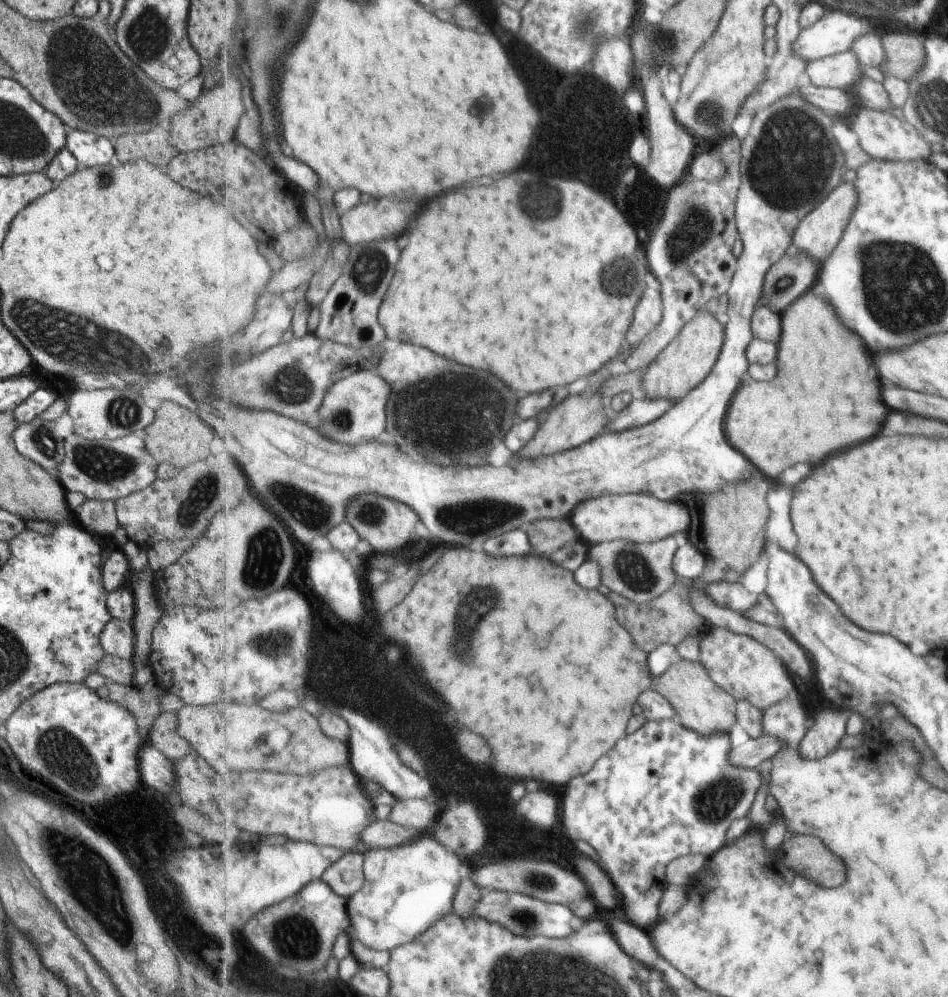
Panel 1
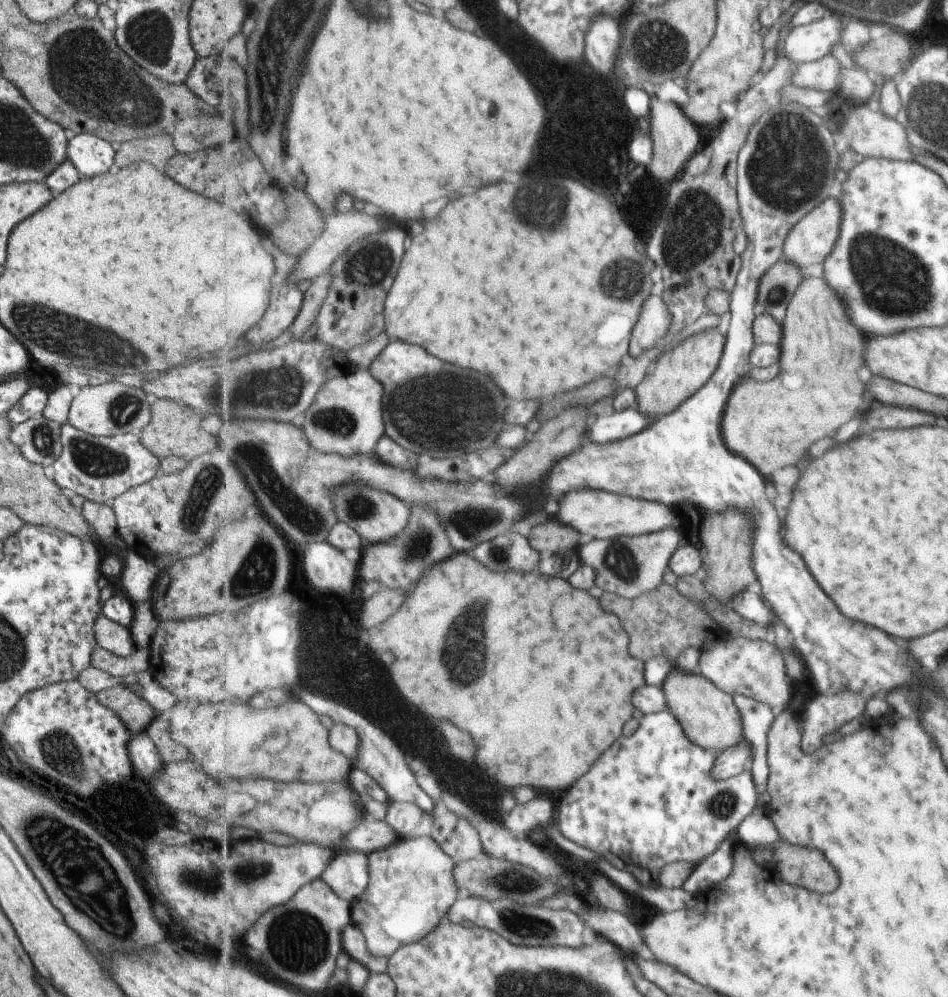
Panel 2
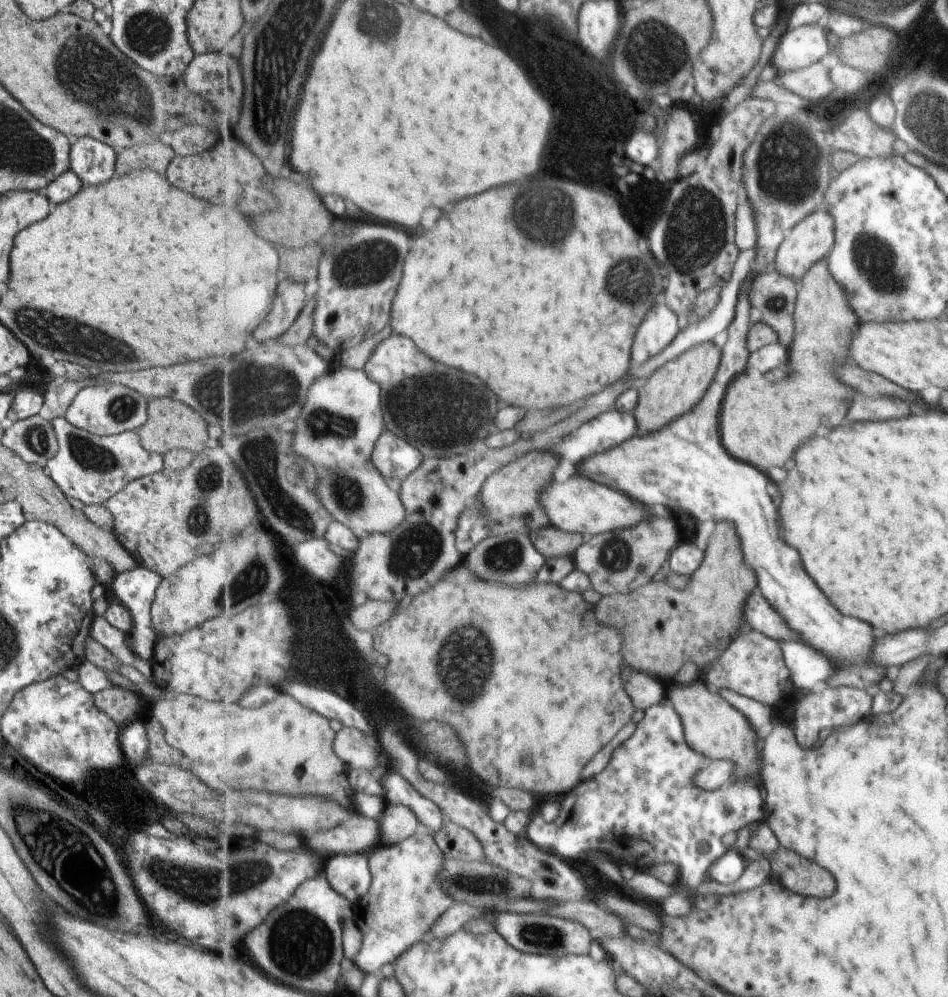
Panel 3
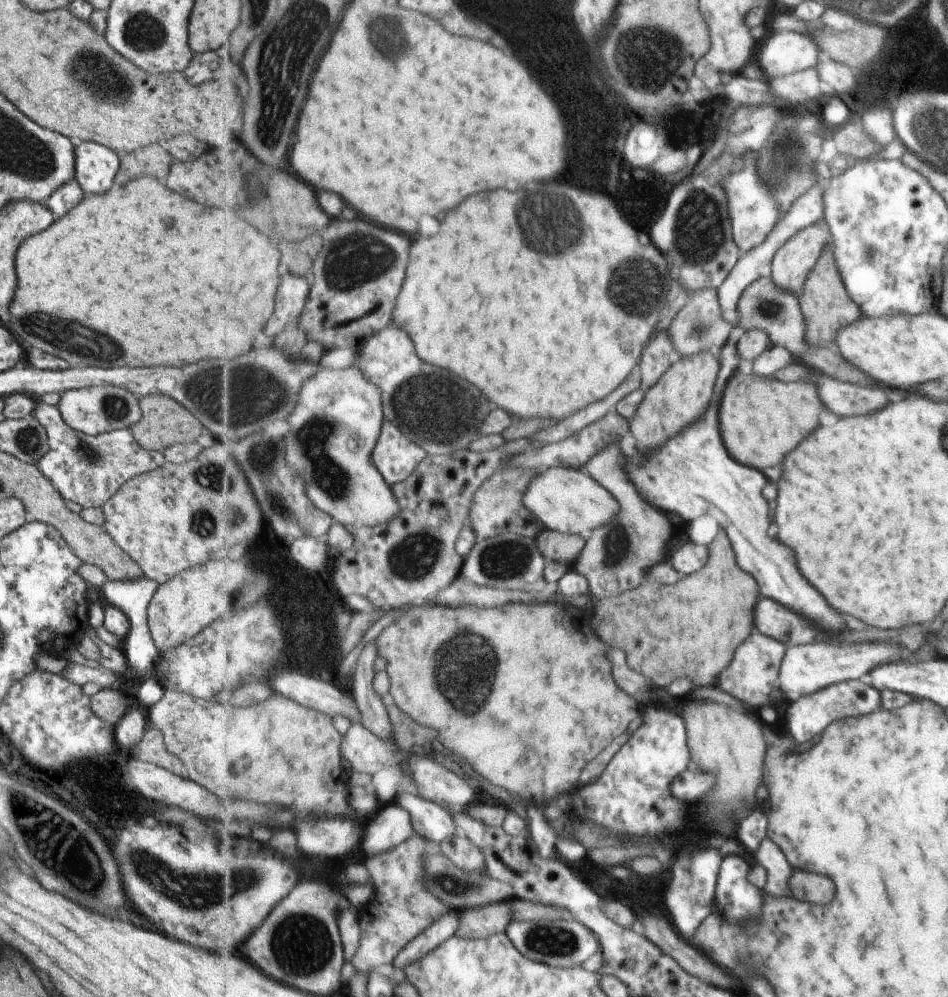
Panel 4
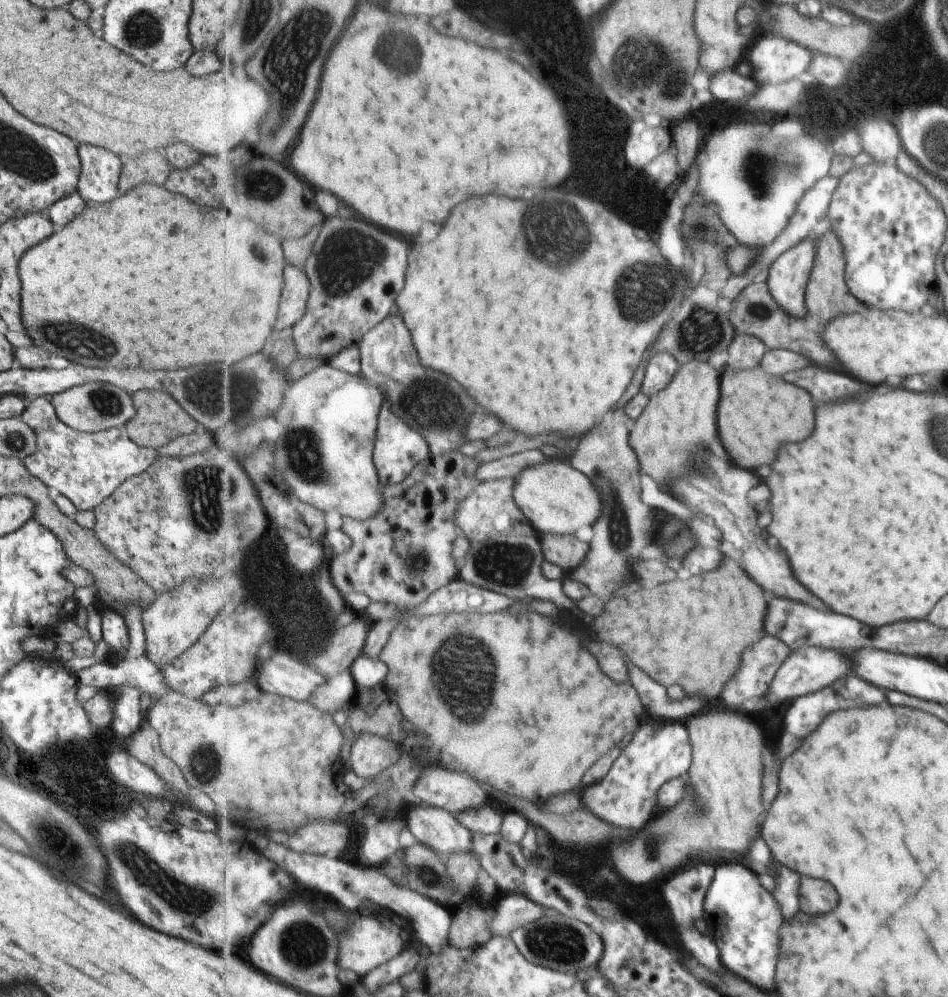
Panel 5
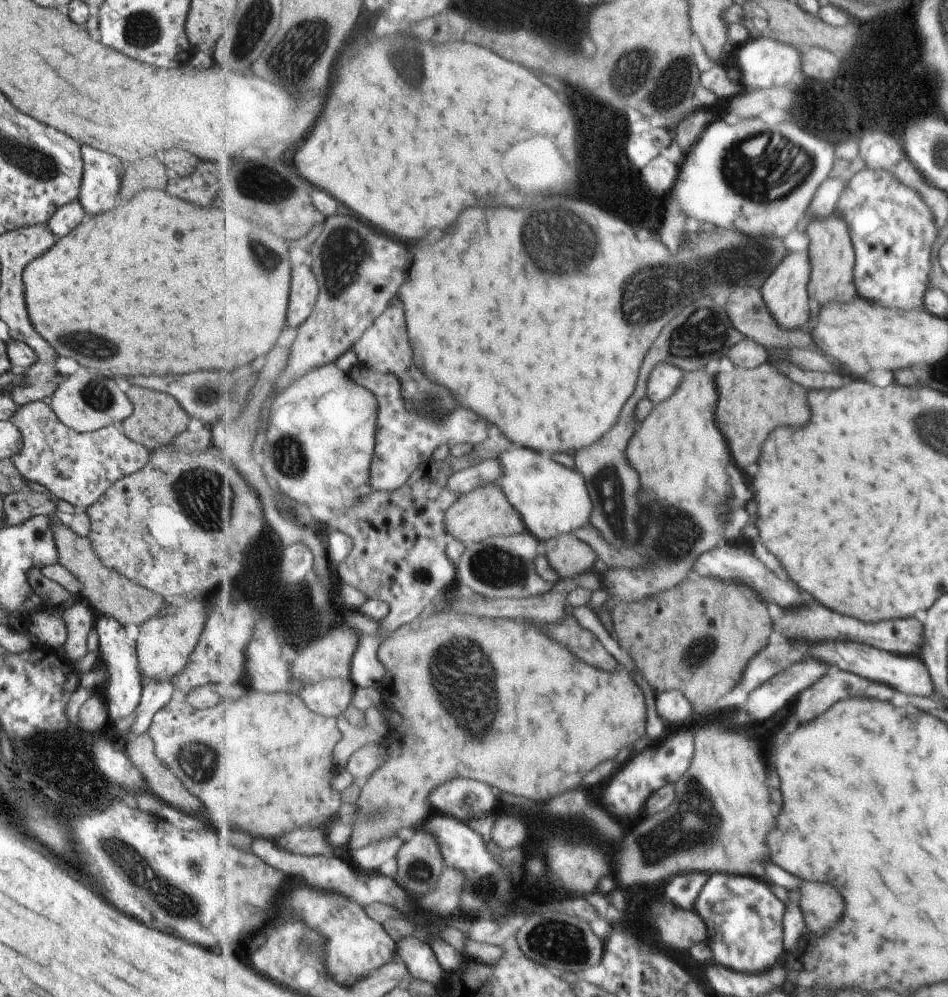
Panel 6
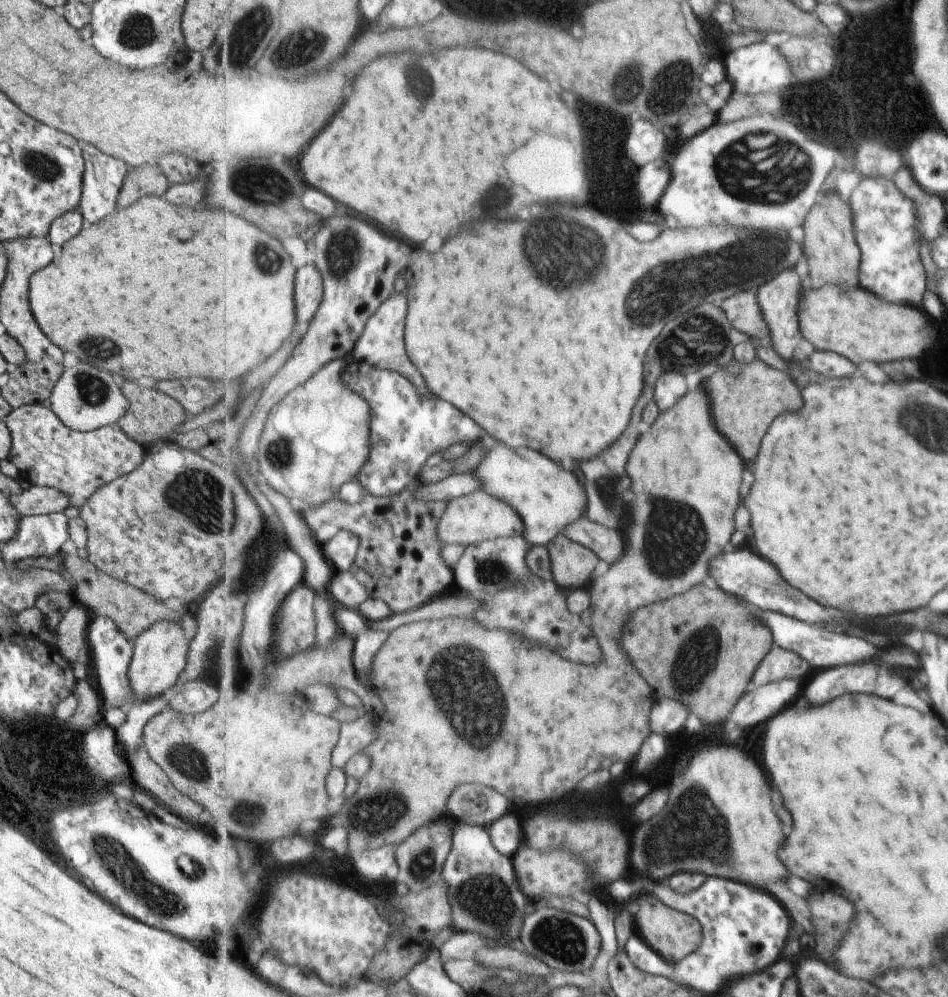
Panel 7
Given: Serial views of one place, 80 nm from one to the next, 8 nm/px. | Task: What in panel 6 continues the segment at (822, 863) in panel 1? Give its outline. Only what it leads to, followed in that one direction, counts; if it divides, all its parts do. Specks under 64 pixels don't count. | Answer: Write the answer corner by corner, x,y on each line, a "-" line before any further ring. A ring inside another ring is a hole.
801,880
798,897
806,926
815,934
825,934
843,916
845,900
831,884

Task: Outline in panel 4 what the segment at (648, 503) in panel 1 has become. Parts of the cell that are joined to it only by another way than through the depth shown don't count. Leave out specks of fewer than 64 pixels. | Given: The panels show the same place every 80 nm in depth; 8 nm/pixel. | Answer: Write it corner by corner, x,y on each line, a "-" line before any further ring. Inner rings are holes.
559,466
539,471
525,492
524,502
533,516
545,524
545,529
567,535
579,535
601,528
621,512
621,504
609,490
588,473
574,467

